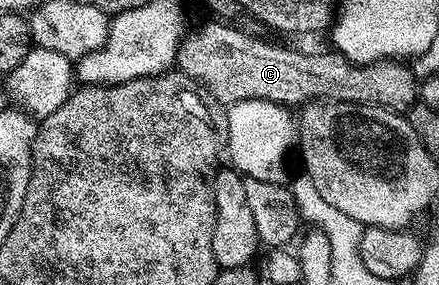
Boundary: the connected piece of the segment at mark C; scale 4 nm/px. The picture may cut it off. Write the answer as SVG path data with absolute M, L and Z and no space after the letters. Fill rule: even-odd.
M213 22L196 28L183 38L178 46L176 67L201 83L210 96L223 105L259 99L298 109L315 101L329 101L387 107L389 111L402 113L419 98L419 84L409 66L355 65L337 53L305 55L302 51L289 51L266 39L237 31L227 22ZM398 79L412 82L407 85L406 92L402 92Z

